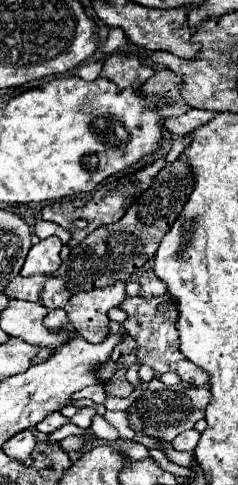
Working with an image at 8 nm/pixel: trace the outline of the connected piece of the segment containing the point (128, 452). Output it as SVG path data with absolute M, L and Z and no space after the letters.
M127 442L119 448L121 452L130 461L141 461L149 456L149 450L137 442Z

